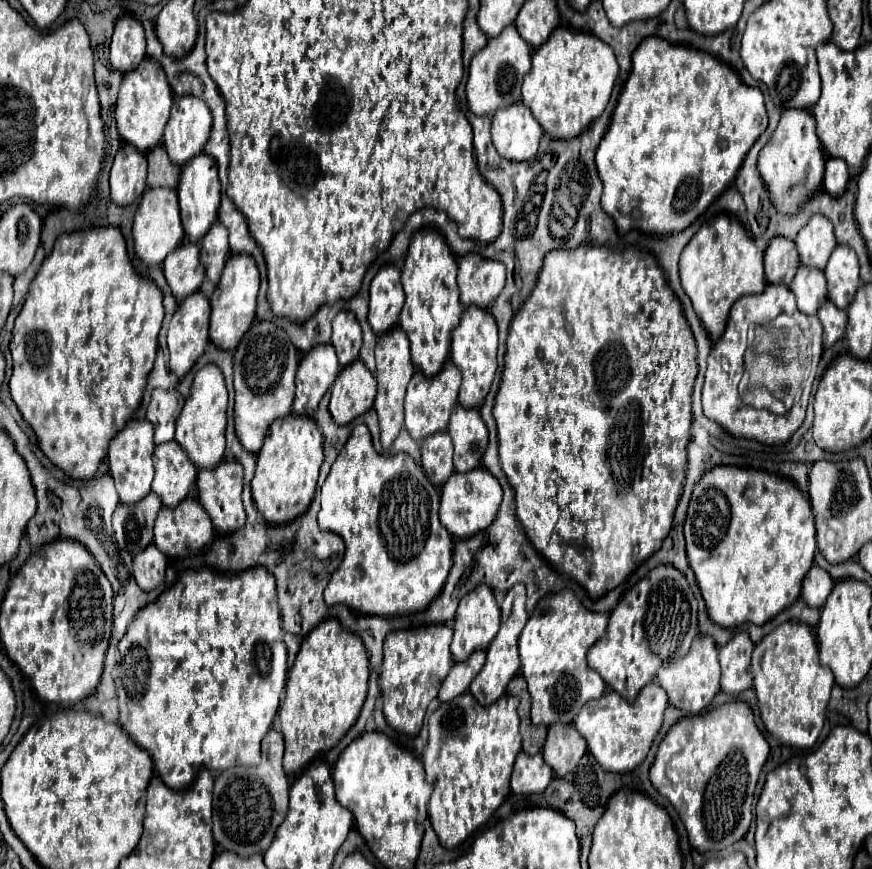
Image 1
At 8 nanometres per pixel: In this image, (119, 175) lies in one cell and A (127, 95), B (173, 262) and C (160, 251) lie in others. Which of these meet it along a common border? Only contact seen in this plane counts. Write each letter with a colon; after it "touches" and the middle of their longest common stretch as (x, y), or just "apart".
A: touches (135, 146)
B: apart
C: touches (141, 195)

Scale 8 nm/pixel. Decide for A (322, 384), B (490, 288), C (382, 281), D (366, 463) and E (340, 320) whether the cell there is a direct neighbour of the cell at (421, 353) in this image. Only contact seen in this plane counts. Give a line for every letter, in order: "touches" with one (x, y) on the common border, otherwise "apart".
A: apart
B: touches (457, 284)
C: touches (403, 295)
D: apart
E: apart

